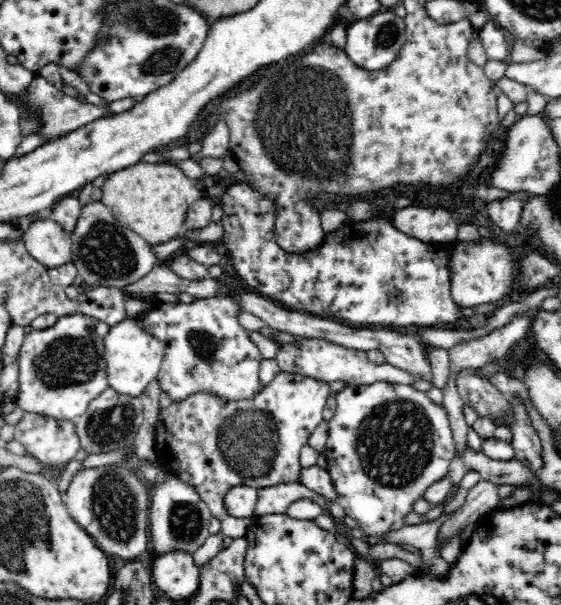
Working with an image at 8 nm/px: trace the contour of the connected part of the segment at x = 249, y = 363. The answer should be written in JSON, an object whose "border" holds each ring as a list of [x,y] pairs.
{"border":[[[215,295],[209,299],[195,299],[192,303],[156,302],[147,313],[135,319],[147,334],[162,343],[164,358],[157,375],[161,390],[167,392],[172,402],[181,403],[197,393],[209,393],[222,397],[224,401],[249,401],[263,391],[259,382],[259,364],[263,356],[250,339],[250,332],[239,323],[243,306],[236,297]]]}

